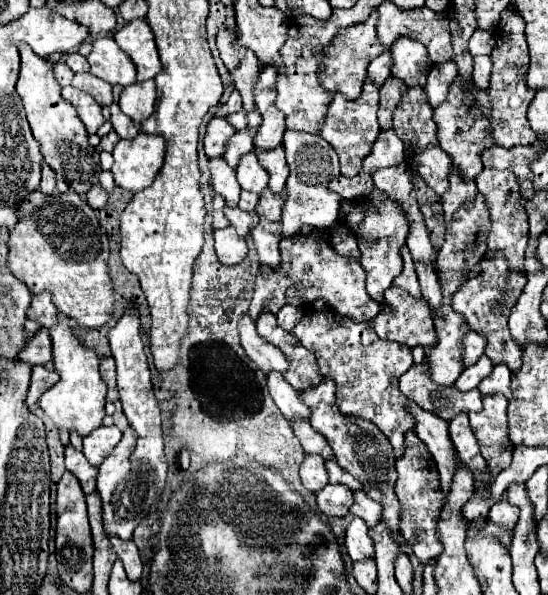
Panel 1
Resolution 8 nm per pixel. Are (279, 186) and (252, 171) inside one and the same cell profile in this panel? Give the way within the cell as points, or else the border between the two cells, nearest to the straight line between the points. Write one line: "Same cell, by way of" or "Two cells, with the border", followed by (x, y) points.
Two cells, with the border (256, 152), (256, 156), (259, 160), (259, 163), (263, 166), (263, 169), (265, 169), (265, 171), (267, 171), (267, 173), (270, 175), (268, 188)

